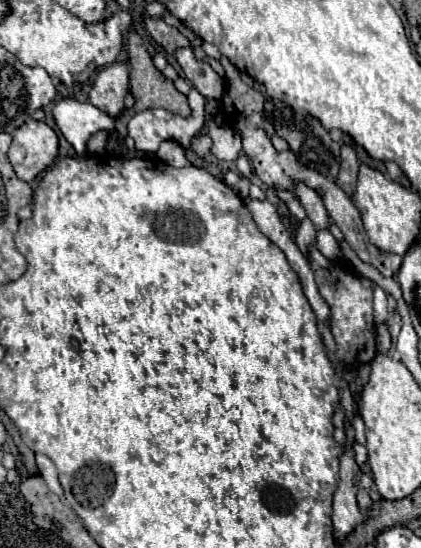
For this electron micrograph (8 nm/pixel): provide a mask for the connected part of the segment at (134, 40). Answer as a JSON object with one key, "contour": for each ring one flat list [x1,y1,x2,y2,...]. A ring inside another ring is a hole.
{"contour":[[136,32,128,34,128,54,130,54,130,92,136,98,134,108,142,112,144,108,166,108,182,118,190,116,190,106,184,94,180,94,172,80,168,80,152,62,146,52,142,38]]}

